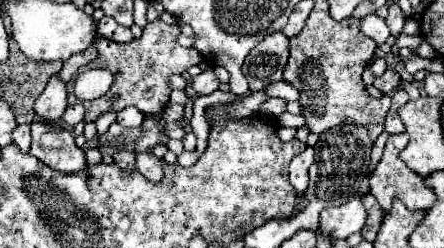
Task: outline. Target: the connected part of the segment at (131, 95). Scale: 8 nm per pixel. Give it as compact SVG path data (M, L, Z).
M152 21L144 27L142 37L138 37L130 43L124 43L124 45L100 37L96 41L98 57L94 61L90 61L86 67L88 69L92 69L92 67L108 69L114 75L114 85L110 87L110 91L104 97L94 99L94 101L82 101L82 105L86 109L84 123L96 121L100 117L100 113L110 111L110 103L114 103L112 111L120 111L128 105L134 105L144 115L154 115L160 121L160 113L164 111L170 91L172 91L170 77L182 75L188 67L198 65L202 61L202 55L196 49L186 49L186 47L178 45L178 35L180 35L178 25L166 25L162 21Z

